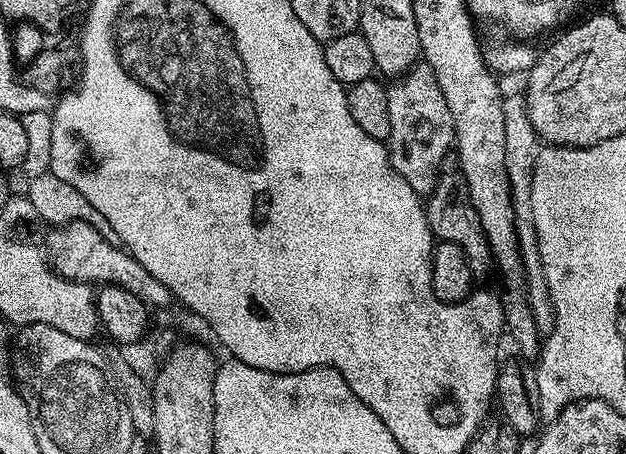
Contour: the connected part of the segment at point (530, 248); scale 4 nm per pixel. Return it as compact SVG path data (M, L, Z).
M523 93L507 95L502 104L502 125L506 128L506 176L510 180L510 196L514 208L514 228L518 236L520 259L524 269L524 291L528 297L528 307L532 309L534 324L541 335L547 336L554 326L552 305L542 276L542 258L538 252L538 232L534 232L534 208L530 208L530 184L534 184L534 164L538 164L538 152L542 143L530 116L526 112Z

